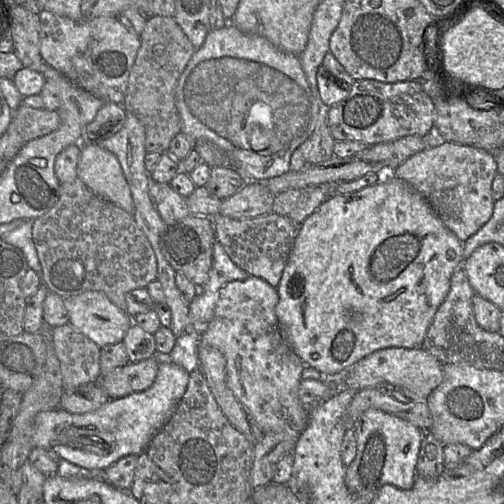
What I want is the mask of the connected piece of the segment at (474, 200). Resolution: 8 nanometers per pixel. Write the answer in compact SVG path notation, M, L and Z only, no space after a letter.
M444 142L413 155L394 170L394 177L413 186L462 242L474 235L493 214L492 182L498 173L494 153Z

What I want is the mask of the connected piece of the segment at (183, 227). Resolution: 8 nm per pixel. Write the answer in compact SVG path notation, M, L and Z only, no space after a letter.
M190 214L177 222L165 224L160 238L160 249L175 271L182 272L200 288L209 277L214 242L215 232L211 217Z

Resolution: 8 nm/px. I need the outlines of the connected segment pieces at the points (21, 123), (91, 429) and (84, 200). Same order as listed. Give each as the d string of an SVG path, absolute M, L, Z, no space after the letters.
M23 103L13 110L13 119L24 143L55 131L60 123L57 110L32 108Z
M160 357L154 383L142 392L111 399L100 408L82 414L59 407L40 412L35 419L33 446L52 450L61 459L77 466L103 471L124 456L145 452L153 436L174 413L188 380L189 373L184 368Z
M78 177L62 184L54 206L32 220L32 239L41 264L42 283L61 298L85 291L103 292L120 310L126 312L126 295L136 288L146 288L157 279L157 259L153 248L133 216L122 208L94 194Z

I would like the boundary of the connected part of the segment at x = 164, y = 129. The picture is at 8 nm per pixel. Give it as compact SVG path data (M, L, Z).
M167 16L148 17L140 35L140 42L139 51L129 74L128 86L122 106L127 113L135 115L144 125L146 152L164 153L168 152L171 140L181 132L181 117L175 102L176 85L196 48L174 17Z

